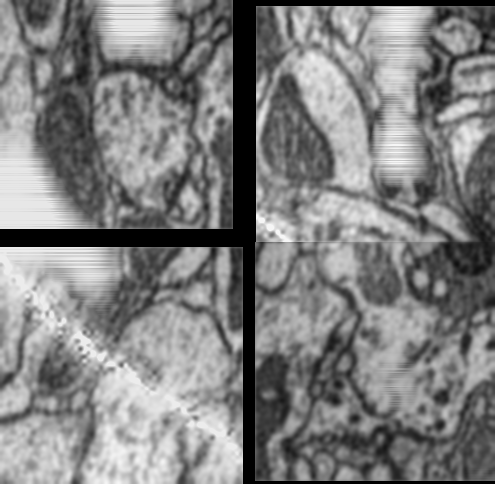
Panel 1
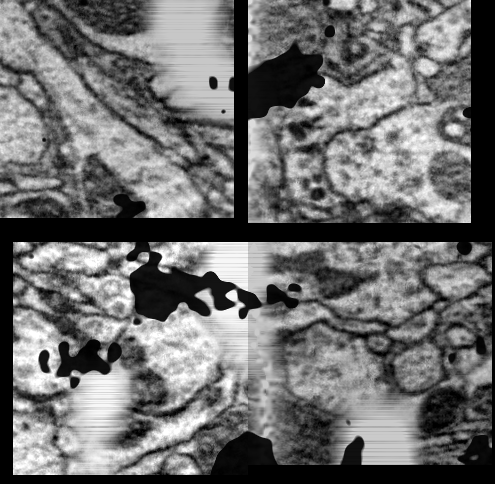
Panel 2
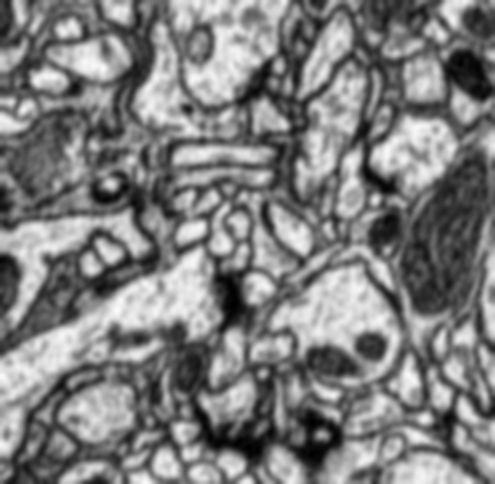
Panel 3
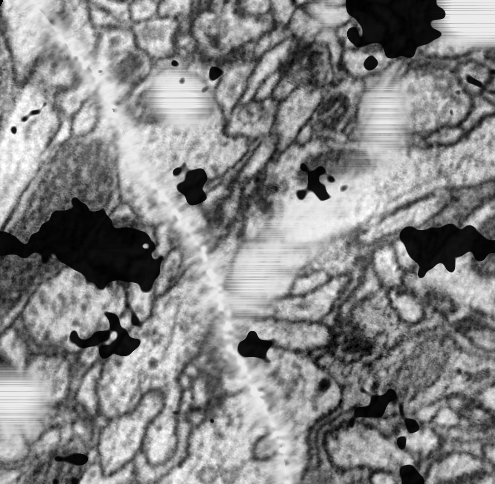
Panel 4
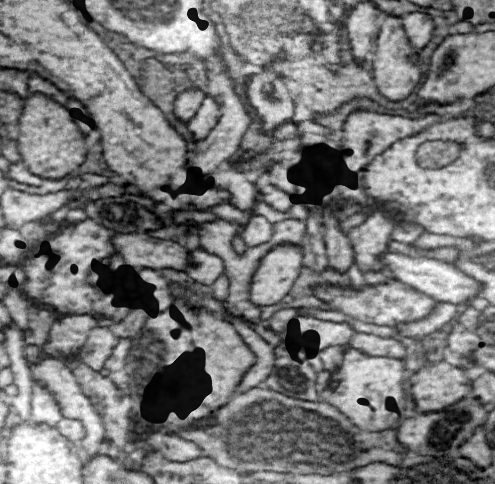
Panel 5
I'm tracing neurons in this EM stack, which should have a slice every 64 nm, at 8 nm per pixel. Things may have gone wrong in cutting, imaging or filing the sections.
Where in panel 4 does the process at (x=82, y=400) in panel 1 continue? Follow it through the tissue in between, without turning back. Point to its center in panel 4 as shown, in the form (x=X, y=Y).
(x=185, y=42)

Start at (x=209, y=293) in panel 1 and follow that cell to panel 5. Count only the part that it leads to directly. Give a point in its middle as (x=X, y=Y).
(x=279, y=271)

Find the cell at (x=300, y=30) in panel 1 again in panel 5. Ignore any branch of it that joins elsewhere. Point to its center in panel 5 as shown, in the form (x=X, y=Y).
(x=259, y=231)

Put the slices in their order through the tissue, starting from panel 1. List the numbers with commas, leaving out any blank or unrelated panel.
1, 2, 4, 3, 5

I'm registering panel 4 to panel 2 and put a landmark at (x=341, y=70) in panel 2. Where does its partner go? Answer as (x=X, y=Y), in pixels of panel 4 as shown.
(x=336, y=433)

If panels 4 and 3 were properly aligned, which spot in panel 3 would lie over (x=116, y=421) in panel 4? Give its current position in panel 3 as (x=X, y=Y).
(x=346, y=48)

